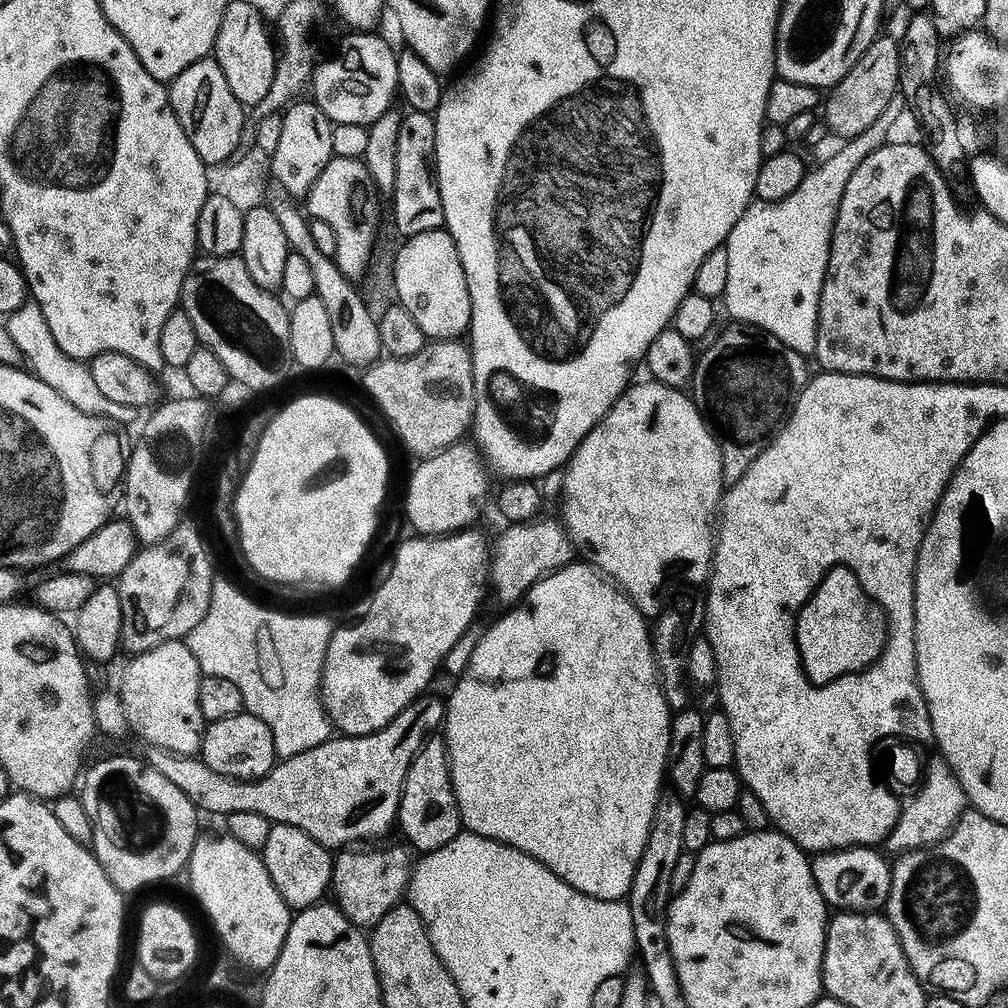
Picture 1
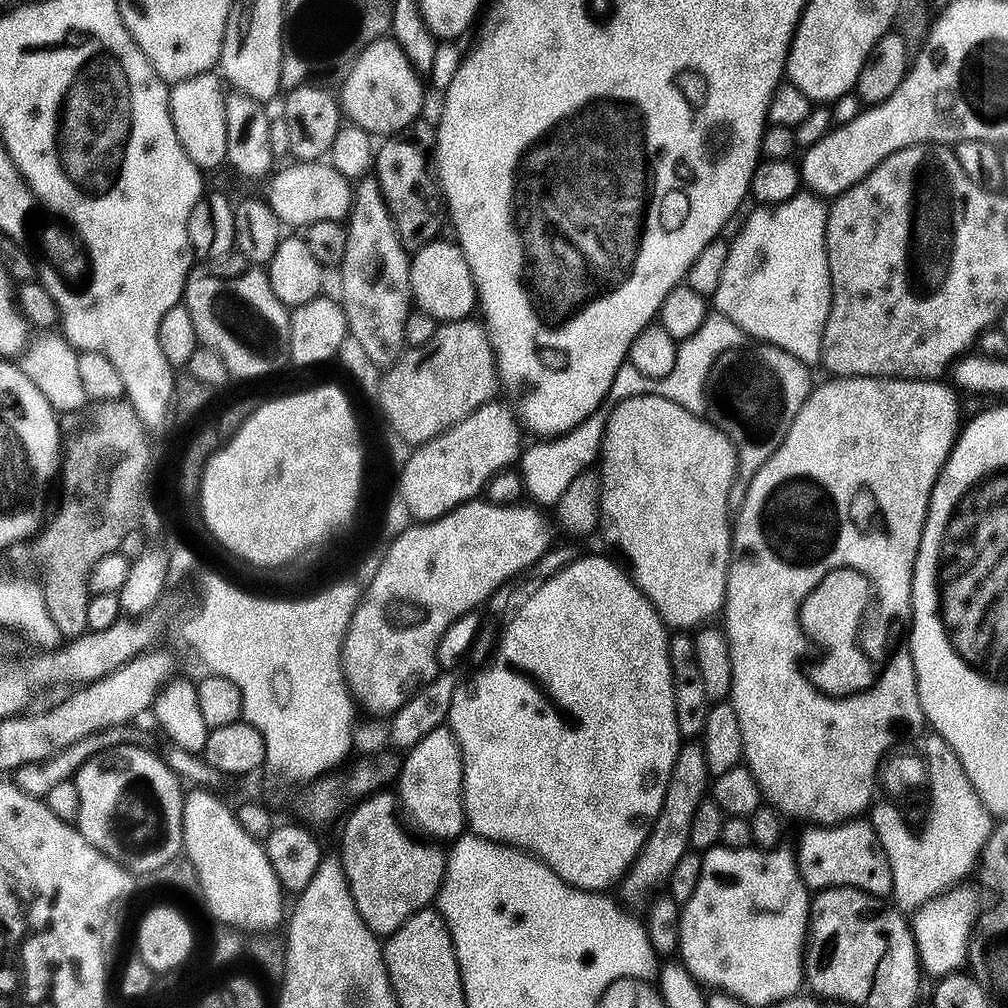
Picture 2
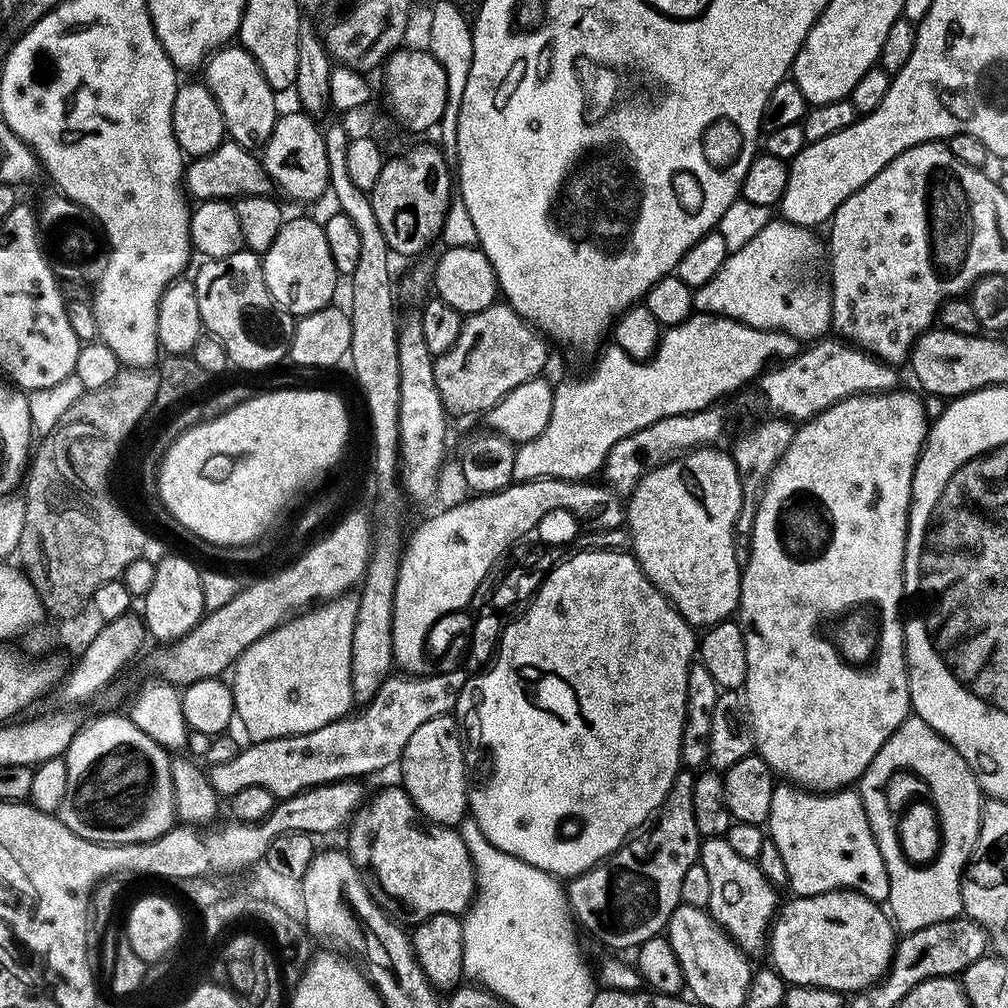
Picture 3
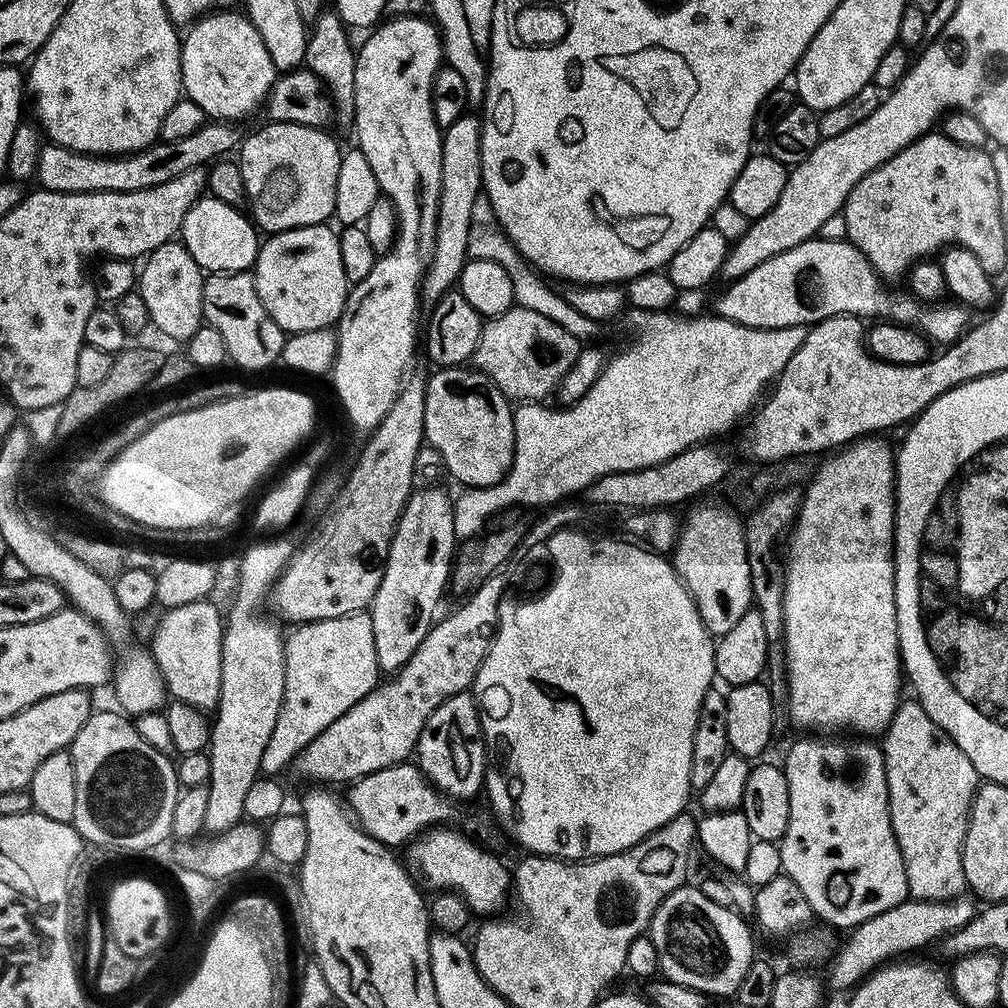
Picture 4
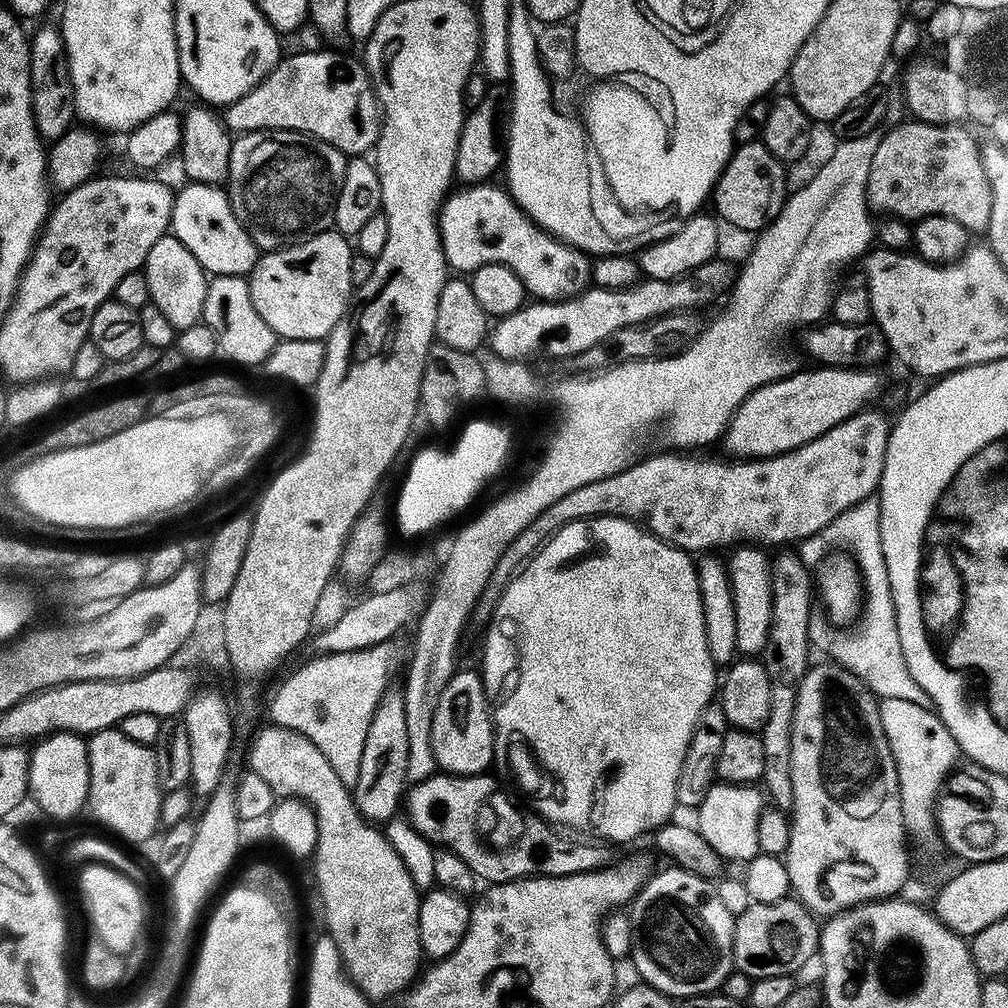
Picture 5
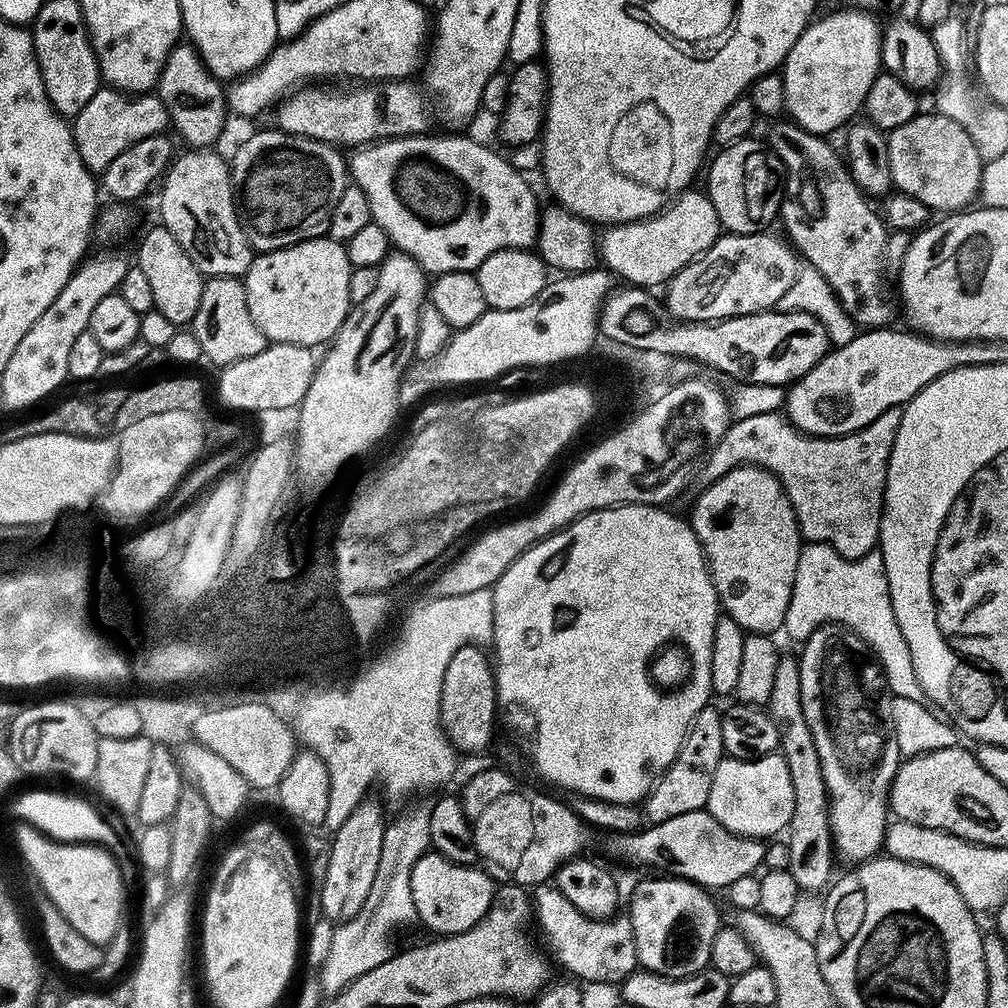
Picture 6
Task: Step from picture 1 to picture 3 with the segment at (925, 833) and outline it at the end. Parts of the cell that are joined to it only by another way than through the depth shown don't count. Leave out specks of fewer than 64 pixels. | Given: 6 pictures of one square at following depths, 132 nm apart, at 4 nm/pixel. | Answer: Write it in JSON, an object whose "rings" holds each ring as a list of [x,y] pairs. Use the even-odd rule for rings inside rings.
{"rings":[[[909,714],[902,722],[902,726],[898,726],[898,730],[894,730],[894,734],[890,734],[890,738],[886,738],[882,750],[878,750],[878,754],[874,754],[874,764],[866,766],[866,770],[860,775],[858,791],[866,806],[866,818],[870,822],[874,838],[878,842],[882,862],[886,866],[886,874],[888,875],[886,908],[895,927],[901,933],[907,934],[922,930],[926,926],[934,926],[934,922],[957,919],[961,913],[956,909],[956,904],[964,904],[960,893],[960,878],[964,875],[964,870],[967,868],[972,854],[972,848],[976,845],[976,839],[980,833],[980,817],[984,814],[986,803],[977,773],[973,772],[972,767],[962,758],[962,754],[958,754],[958,750],[945,736],[939,736],[922,717]],[[882,764],[900,764],[896,766],[920,764],[918,775],[929,786],[936,788],[936,800],[940,800],[940,808],[944,808],[944,820],[948,820],[948,844],[944,844],[944,856],[940,856],[940,860],[936,860],[936,868],[928,868],[928,872],[916,872],[916,868],[908,868],[902,850],[896,845],[896,834],[892,832],[892,820],[889,819],[887,812],[889,802],[886,800],[886,793],[876,792],[872,789],[872,780],[878,774],[877,766],[882,766]]]}

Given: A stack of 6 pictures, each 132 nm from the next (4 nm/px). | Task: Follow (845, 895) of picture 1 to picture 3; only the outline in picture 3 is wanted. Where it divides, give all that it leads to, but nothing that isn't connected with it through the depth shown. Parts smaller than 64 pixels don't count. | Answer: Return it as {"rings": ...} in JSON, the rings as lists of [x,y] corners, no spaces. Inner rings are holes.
{"rings":[[[791,782],[777,783],[774,802],[766,825],[767,835],[781,852],[788,875],[787,887],[798,896],[813,896],[841,890],[855,890],[877,902],[888,899],[888,875],[878,850],[878,842],[866,818],[866,806],[859,791],[813,792]]]}

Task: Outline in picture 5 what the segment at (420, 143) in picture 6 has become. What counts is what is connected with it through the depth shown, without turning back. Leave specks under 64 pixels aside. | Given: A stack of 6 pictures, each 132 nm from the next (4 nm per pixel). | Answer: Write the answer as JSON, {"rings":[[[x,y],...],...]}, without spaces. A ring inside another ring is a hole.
{"rings":[[[481,182],[461,187],[461,192],[453,191],[445,199],[439,213],[440,245],[444,248],[444,258],[449,269],[460,274],[471,274],[483,264],[501,264],[519,278],[529,297],[541,300],[562,300],[577,295],[589,283],[590,260],[585,253],[576,251],[557,236],[551,236],[529,218],[512,200],[512,195],[503,187],[495,188],[495,183]]]}

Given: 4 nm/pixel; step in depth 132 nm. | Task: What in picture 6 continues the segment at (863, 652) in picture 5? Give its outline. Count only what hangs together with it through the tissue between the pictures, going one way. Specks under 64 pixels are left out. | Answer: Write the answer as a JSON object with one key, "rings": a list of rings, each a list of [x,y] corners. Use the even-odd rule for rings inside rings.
{"rings":[[[808,542],[801,547],[783,631],[788,632],[790,639],[803,642],[823,624],[843,624],[864,639],[884,672],[893,697],[901,696],[913,702],[929,703],[926,690],[922,690],[922,682],[918,682],[918,674],[914,674],[914,658],[910,658],[910,646],[906,646],[906,638],[902,638],[902,626],[898,626],[898,618],[894,618],[894,606],[881,552],[873,550],[857,560],[847,560],[829,544]]]}

